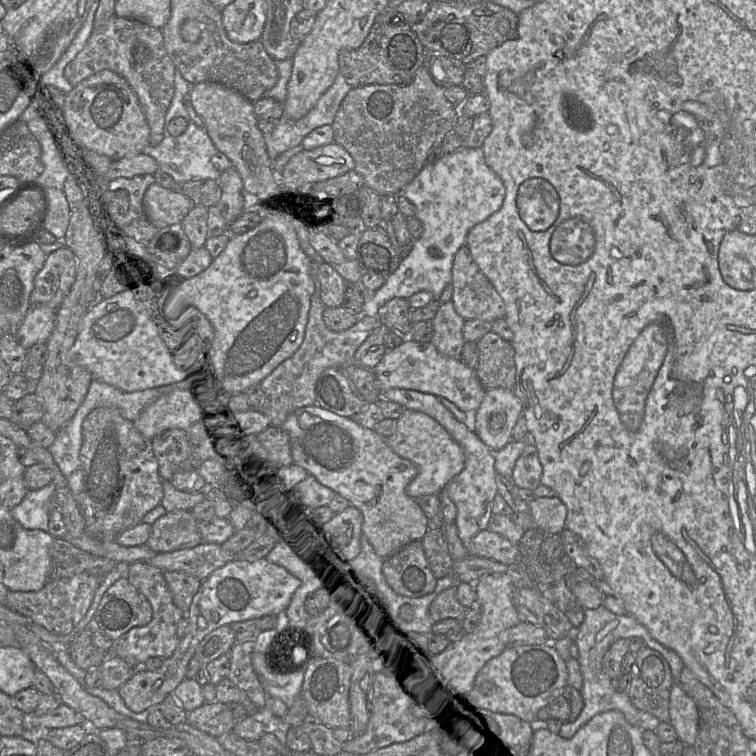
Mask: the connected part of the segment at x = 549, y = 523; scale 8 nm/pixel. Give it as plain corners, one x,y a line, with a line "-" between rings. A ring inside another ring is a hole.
543,497
529,503
536,526
548,534
560,534
565,529
567,507
560,498

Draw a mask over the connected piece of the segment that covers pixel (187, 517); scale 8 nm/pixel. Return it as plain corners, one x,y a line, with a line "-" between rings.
191,511
167,512
151,526
145,545
157,554
194,548
203,543
199,522

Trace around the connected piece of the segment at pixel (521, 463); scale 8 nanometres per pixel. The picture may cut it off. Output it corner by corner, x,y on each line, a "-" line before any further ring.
528,442
515,463
512,479
519,488
534,491
541,485
541,477
542,465
537,448
534,444

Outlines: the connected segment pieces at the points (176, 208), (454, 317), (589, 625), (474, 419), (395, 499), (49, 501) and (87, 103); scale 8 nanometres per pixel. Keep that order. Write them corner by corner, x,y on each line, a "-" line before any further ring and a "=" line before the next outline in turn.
157,183
149,186
143,204
146,215
159,229
181,223
195,205
183,192
174,192
=
452,301
439,306
431,320
433,334
430,342
443,355
460,358
463,344
465,320
456,312
=
603,606
596,609
585,609
584,621
577,629
575,637
575,643
578,647
577,660
583,678
581,694
584,699
584,707
575,721
563,724
558,733
562,738
572,738
577,731
595,715
611,710
621,712
630,724
637,724
640,718
640,713
644,712
637,710
625,693
615,689
613,681
605,674
602,668
603,657
610,646
618,639
631,638
641,638
648,648
659,652
667,660
674,681
680,682
681,672
684,668
683,661
680,656
675,651
663,646
653,639
646,627
636,618
631,615
614,614
=
513,390
485,391
481,405
471,414
471,427
480,440
497,452
512,439
513,429
522,415
522,403
=
316,404
312,406
303,407
300,409
296,409
295,411
291,412
284,423
280,426
281,430
288,434
291,446
291,453
293,464
306,470
309,475
316,478
316,480
325,487
330,488
338,495
342,496
346,500
351,503
351,506
356,507
360,510
363,515
363,524
362,524
362,534
363,536
369,541
371,546
373,547
375,553
381,557
382,559
386,560
403,547
408,545
409,543
417,540
422,540
425,536
428,528
428,519
424,512
422,511
421,507
419,506
416,499
409,497
406,494
406,488
409,483
416,477
418,474
418,467
412,463
410,460
400,457
397,455
387,444
386,439
380,436
374,429
368,429
365,427
360,426
357,424
352,418
339,416
333,412
325,410
=
53,483
28,491
24,499
10,510
13,518
24,528
48,532
49,512
54,505
=
111,70
84,79
66,94
64,119
73,141
112,160
144,153
150,146
150,127
138,96
128,81

